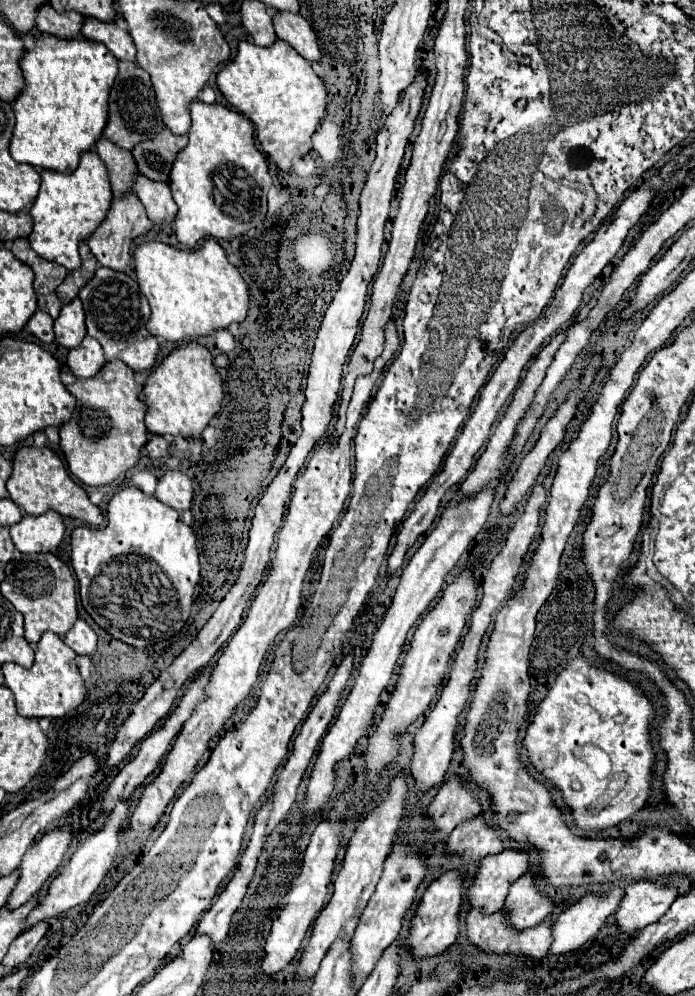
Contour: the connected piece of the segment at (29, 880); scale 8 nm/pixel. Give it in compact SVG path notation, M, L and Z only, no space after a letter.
M67 826L57 828L49 834L45 834L39 842L35 842L25 852L25 856L17 868L19 870L17 886L13 888L13 892L5 904L9 910L23 906L31 896L35 896L41 890L45 880L61 864L61 860L71 844L71 838L73 838L71 828L67 828Z

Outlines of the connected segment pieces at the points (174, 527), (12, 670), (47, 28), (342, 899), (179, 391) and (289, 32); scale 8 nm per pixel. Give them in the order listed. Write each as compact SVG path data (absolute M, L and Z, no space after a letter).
M135 486L123 488L107 504L107 524L101 528L75 528L71 534L71 548L71 566L79 580L81 604L113 638L135 648L147 648L171 640L187 624L201 566L195 534L181 520L177 510L153 496L145 496Z
M45 632L37 644L35 662L29 670L19 664L3 664L3 676L7 688L15 694L17 712L25 718L63 718L75 710L87 696L85 682L75 664L77 654L53 632Z
M45 4L37 12L37 30L43 34L49 34L49 36L65 38L65 40L67 38L79 38L83 20L85 18L79 12L59 14L49 4Z
M397 776L389 790L387 796L381 800L381 804L359 824L359 830L355 832L355 836L349 840L347 846L347 854L343 860L343 868L335 880L335 892L329 900L329 904L323 908L323 912L317 916L315 924L313 924L313 934L301 954L299 966L297 966L297 978L299 980L311 980L315 978L319 964L325 956L325 952L331 948L331 944L341 938L341 940L349 940L353 938L355 926L359 922L359 916L363 914L363 908L367 906L371 894L375 892L375 886L381 878L381 870L383 870L383 862L391 852L391 842L395 836L395 830L399 826L401 820L401 810L403 810L403 802L405 802L405 794L407 794L407 784L403 776Z
M195 342L171 352L155 370L151 370L139 398L149 406L145 424L151 434L199 438L209 422L221 412L223 402L223 384L213 366L211 352Z
M277 12L275 14L275 32L279 36L279 40L291 44L305 60L311 62L319 62L321 60L321 52L319 52L319 44L317 44L317 36L313 32L313 28L309 26L309 22L297 14L297 20L293 20L295 16L289 12Z

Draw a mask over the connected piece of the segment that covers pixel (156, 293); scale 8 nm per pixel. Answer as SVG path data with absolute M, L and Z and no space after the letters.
M207 240L201 248L191 252L177 250L161 242L145 242L135 250L133 258L135 258L139 288L143 296L147 296L151 306L151 320L147 322L147 330L153 336L161 336L177 344L187 344L197 336L213 336L217 330L225 330L233 322L241 324L247 318L247 310L249 310L247 284L243 282L239 270L227 260L225 250L215 240Z

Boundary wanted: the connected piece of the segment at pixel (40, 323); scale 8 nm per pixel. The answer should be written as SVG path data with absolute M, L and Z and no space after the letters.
M37 310L33 316L31 316L31 320L29 320L29 330L41 340L41 342L45 342L45 344L49 344L49 342L53 342L55 340L55 332L53 332L53 318L51 316L47 316L47 312L43 312L43 310Z

